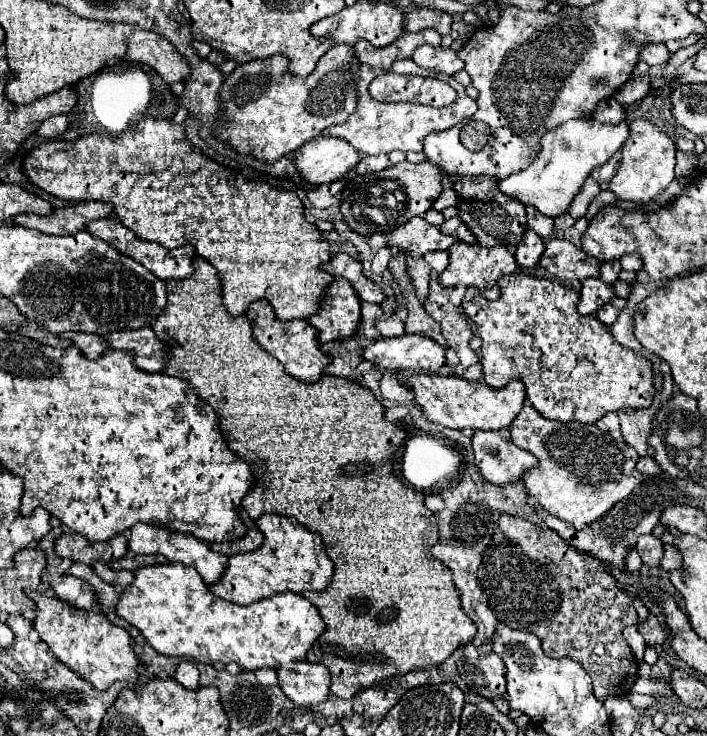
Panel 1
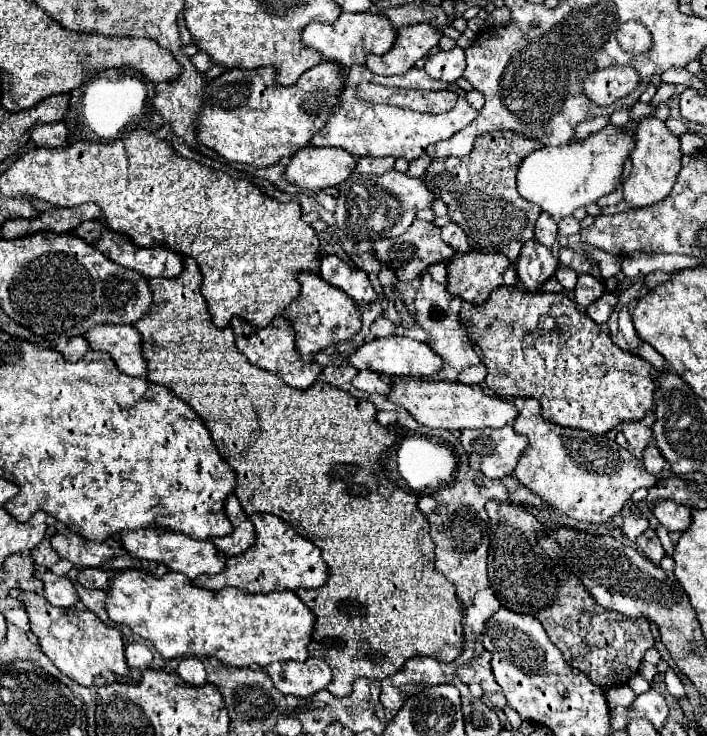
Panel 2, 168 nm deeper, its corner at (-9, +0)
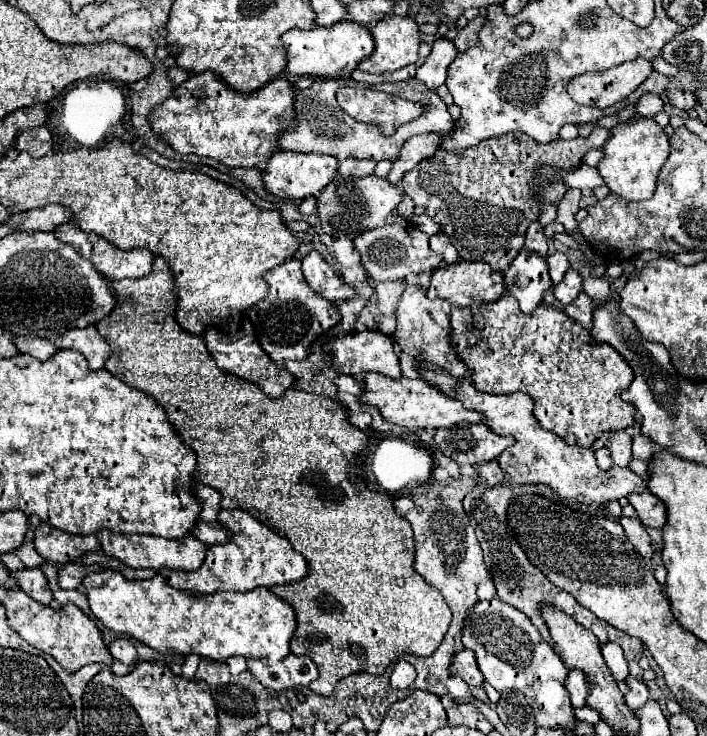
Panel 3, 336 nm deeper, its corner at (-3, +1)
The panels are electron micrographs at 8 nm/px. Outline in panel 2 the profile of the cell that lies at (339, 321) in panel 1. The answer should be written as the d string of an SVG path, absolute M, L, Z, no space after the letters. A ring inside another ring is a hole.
M300 273L298 281L302 285L300 297L282 313L292 327L298 333L296 347L302 355L318 353L328 345L336 345L340 341L352 339L360 327L362 327L362 313L356 303L350 301L346 293L340 293L340 289L332 289L320 275L312 273Z

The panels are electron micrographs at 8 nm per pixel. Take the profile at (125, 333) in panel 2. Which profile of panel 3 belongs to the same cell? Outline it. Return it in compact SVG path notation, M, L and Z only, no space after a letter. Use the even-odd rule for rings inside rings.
M94 326L90 328L74 328L62 336L58 336L54 340L56 348L70 348L70 350L78 350L86 356L88 360L88 368L90 370L98 370L104 366L106 358L110 356L110 348L106 344L106 340L98 334L98 330Z

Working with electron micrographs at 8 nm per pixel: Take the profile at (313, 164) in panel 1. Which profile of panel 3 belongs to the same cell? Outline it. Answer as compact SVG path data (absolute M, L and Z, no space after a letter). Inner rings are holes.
M278 150L268 160L266 168L262 170L262 182L264 188L278 196L288 200L304 200L308 196L318 196L322 188L334 178L338 170L338 160L334 156L322 156L322 154L298 154L298 152L284 152Z

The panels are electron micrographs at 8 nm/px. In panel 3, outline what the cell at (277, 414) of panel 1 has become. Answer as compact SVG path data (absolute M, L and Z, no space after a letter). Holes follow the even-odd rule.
M162 256L154 258L154 266L152 272L144 278L138 280L116 280L110 284L110 290L116 298L116 306L114 312L110 312L110 316L106 316L106 320L100 320L98 324L94 324L94 328L104 336L104 340L110 344L110 358L106 360L104 368L110 370L112 376L120 378L124 384L142 390L144 394L152 396L158 406L164 408L170 424L174 426L174 430L178 432L178 436L184 440L184 444L190 444L190 448L196 452L198 458L198 468L194 474L196 482L208 484L210 488L218 490L222 494L222 508L226 510L246 510L250 515L258 521L268 520L270 528L276 530L278 534L282 534L284 538L290 540L292 548L296 552L300 552L306 562L308 562L308 576L304 576L298 582L290 582L286 586L270 586L270 592L274 592L276 596L280 596L284 602L288 602L296 614L296 632L290 640L290 652L292 654L306 654L314 660L316 668L318 668L318 678L310 684L310 690L316 694L332 694L334 686L338 680L342 680L344 676L350 676L350 672L368 672L368 674L382 674L392 662L396 662L402 654L414 654L414 656L432 656L436 652L436 648L440 646L448 624L450 624L450 608L444 602L444 598L440 596L440 592L432 586L426 584L426 580L414 572L412 564L414 564L414 536L412 536L412 526L394 512L394 504L392 498L388 494L380 494L380 492L372 492L366 486L366 480L362 478L362 468L360 464L354 464L356 458L364 452L366 444L368 444L368 436L354 428L348 422L348 414L344 410L344 406L332 398L326 396L318 396L318 394L306 394L294 388L288 388L288 392L280 398L268 398L256 384L250 384L248 380L242 380L238 376L228 376L226 372L222 372L214 360L210 358L208 350L206 350L206 342L200 336L190 336L188 332L182 332L180 324L176 322L174 316L174 276L172 270L168 268L168 262Z

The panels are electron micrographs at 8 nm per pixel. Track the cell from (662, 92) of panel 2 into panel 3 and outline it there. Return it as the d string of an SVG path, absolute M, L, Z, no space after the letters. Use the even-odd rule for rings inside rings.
M594 128L588 138L574 138L574 140L556 140L550 144L540 144L532 140L530 136L522 132L508 132L498 138L482 140L478 146L468 148L464 152L446 152L444 148L438 148L434 156L424 158L420 164L416 164L414 170L406 172L402 178L402 188L404 192L412 198L416 206L424 206L426 214L440 226L440 232L450 238L450 244L458 250L462 260L478 260L490 264L494 272L504 272L510 262L518 256L520 248L524 246L524 234L530 222L534 222L540 216L542 204L552 204L558 206L562 196L566 194L568 186L562 182L562 176L554 174L548 180L548 188L538 196L532 190L532 182L538 176L540 166L554 166L558 172L574 170L576 164L582 160L582 156L588 150L602 148L608 138L606 128Z

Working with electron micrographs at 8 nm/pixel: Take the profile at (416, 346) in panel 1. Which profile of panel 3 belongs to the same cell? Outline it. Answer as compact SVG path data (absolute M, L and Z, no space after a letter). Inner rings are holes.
M362 330L352 332L342 338L334 338L332 342L324 344L324 352L332 356L332 370L340 374L350 374L360 378L364 372L378 372L390 378L400 378L400 364L394 354L394 340L378 330Z

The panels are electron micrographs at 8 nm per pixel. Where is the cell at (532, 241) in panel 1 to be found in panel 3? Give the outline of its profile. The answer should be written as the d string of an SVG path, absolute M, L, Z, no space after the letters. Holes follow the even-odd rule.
M522 248L504 272L506 292L512 294L524 314L532 314L542 302L542 294L552 286L546 258Z

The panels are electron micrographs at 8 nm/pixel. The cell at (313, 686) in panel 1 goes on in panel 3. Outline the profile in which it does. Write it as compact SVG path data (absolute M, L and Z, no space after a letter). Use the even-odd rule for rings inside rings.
M288 654L286 658L280 660L270 656L246 658L246 664L248 670L254 674L254 678L272 690L286 690L290 686L308 686L318 676L318 670L308 656Z

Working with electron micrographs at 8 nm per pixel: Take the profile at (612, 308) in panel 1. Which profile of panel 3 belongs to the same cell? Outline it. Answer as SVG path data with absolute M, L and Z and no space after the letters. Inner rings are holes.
M580 292L580 294L578 294L578 298L576 298L572 304L568 304L568 306L564 308L564 314L566 314L566 316L570 316L574 322L578 322L582 328L590 330L592 308L594 308L594 306L592 306L592 298L590 298L588 294Z

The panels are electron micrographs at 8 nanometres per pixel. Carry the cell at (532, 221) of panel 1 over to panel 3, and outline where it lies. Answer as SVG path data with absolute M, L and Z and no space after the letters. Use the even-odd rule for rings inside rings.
M534 220L528 230L526 230L526 242L524 246L532 252L536 252L538 256L546 256L548 254L548 242L546 242L546 236L542 232L542 226L538 224L538 220Z

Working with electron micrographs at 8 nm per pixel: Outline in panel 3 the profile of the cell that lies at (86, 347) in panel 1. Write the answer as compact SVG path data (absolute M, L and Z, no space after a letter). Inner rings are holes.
M16 336L14 346L18 348L20 354L28 354L38 360L48 360L56 352L56 346L52 342L36 336Z

